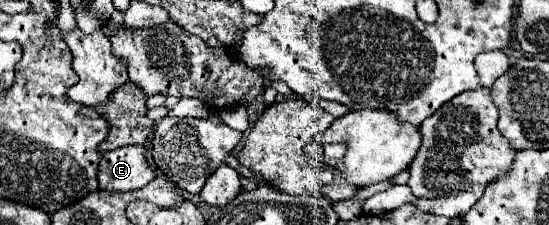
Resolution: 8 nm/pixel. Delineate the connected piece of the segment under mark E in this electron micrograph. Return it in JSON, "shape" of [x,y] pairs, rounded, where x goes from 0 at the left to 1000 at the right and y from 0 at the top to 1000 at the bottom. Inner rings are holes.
{"shape":[[[226,649],[200,676],[189,676],[179,720],[179,827],[186,853],[240,853],[262,836],[273,800],[281,800],[281,764],[273,756],[262,702],[262,649]]]}

